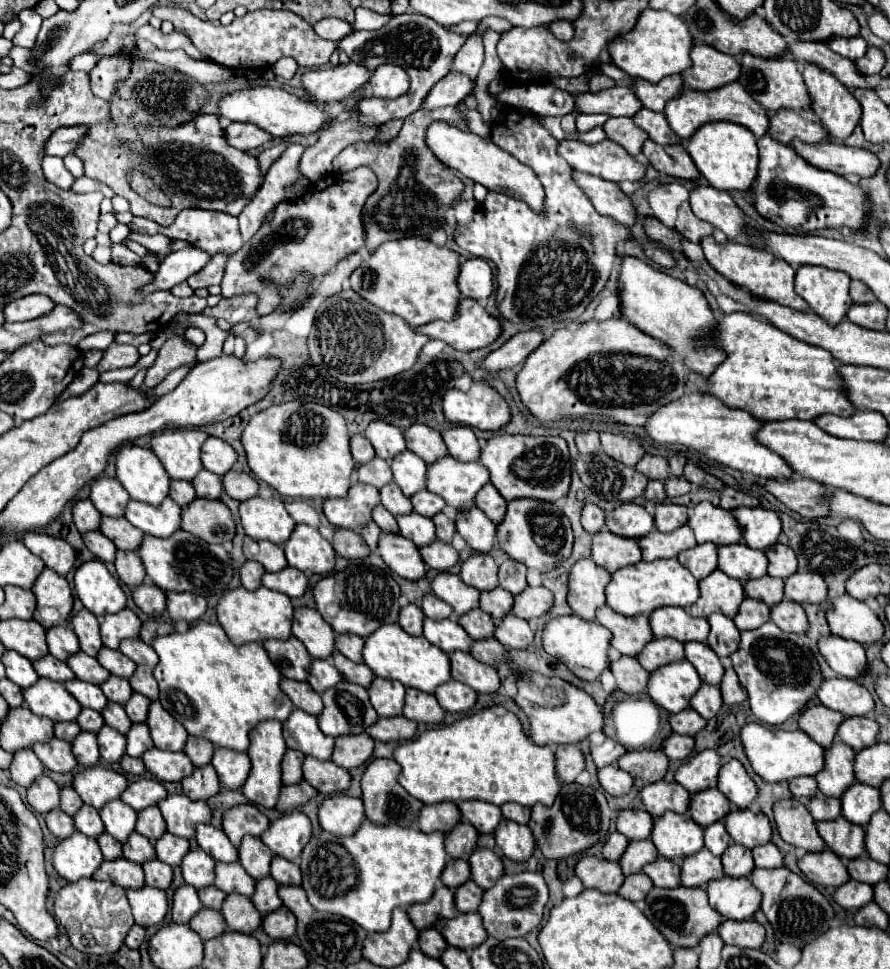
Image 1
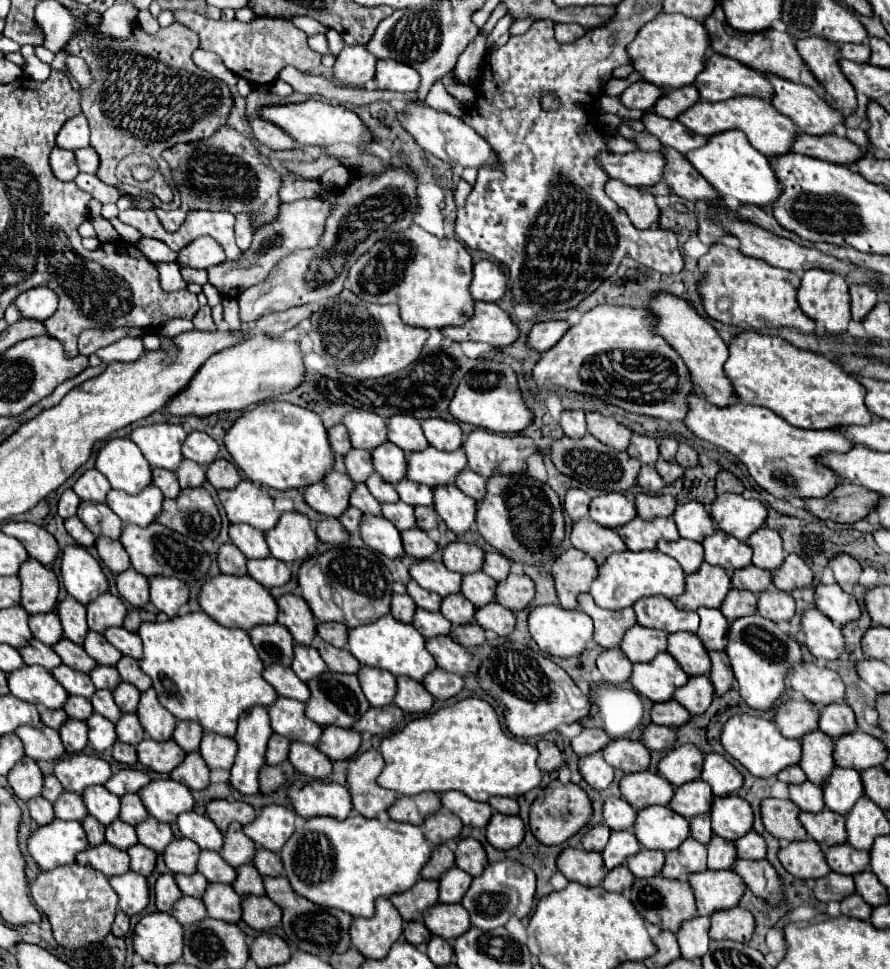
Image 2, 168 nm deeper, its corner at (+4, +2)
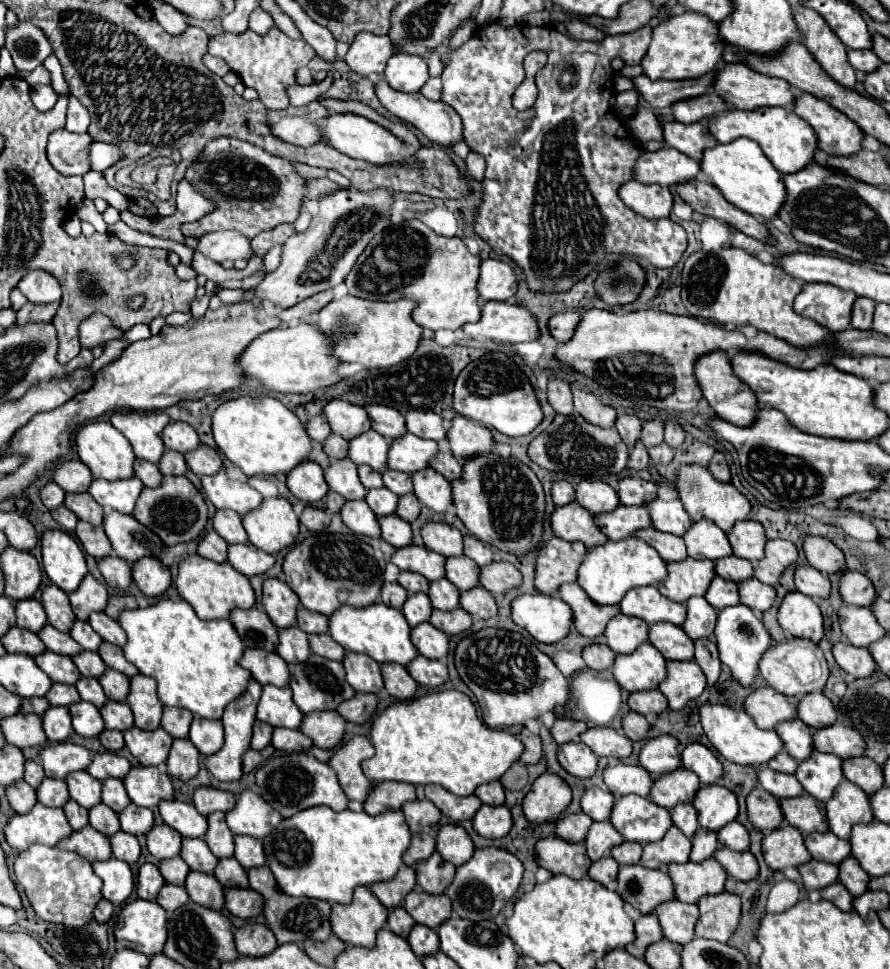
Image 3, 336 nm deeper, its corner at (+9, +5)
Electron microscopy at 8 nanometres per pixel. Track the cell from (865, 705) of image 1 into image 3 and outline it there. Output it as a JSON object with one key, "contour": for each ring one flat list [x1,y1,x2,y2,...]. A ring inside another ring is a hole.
{"contour":[[788,639,786,643,776,643,770,647,760,659,760,675,768,681,776,691,790,697,804,697,804,693,822,693,824,685,830,677,830,669,826,665,822,649,806,639]]}

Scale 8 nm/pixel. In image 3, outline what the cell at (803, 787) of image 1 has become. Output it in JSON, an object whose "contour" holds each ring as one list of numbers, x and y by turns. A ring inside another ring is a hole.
{"contour":[[778,753,770,763,768,763,768,767,770,769,774,769,774,771,780,771,780,773,794,773,796,771,796,767,798,767,798,763,788,755,788,753]]}

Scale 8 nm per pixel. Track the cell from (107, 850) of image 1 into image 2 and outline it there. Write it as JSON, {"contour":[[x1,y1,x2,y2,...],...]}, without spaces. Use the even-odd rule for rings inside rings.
{"contour":[[85,816,83,822,81,822,81,826,83,826,83,830,85,830,87,840,89,840,91,846,99,846,99,844,105,842,105,836,103,836,105,826,99,824,99,820,95,820,93,816]]}

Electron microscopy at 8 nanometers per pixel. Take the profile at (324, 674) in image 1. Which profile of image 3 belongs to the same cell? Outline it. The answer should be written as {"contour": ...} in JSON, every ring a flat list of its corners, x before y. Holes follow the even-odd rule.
{"contour":[[280,629,280,645,276,651,286,663,302,663,308,661,310,657,310,645,308,645,308,635,298,629]]}

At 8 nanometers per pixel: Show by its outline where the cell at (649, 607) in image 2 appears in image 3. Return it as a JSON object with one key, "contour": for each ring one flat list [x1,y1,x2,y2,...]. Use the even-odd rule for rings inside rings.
{"contour":[[636,587,620,601,620,609,628,617,638,617,646,623,674,623,682,625,686,619,686,607,666,599,658,587]]}

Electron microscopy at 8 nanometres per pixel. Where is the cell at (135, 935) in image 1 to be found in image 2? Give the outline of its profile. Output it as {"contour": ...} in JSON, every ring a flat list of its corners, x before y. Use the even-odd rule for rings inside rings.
{"contour":[[119,910,119,912,115,914,113,924,111,924,111,934,115,934,115,936,123,938,127,932,129,932,129,918]]}

